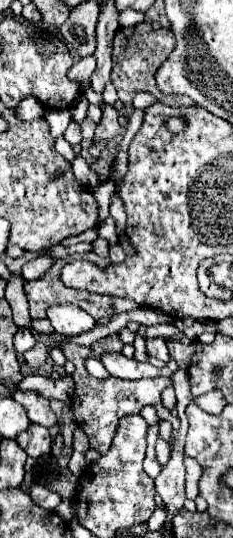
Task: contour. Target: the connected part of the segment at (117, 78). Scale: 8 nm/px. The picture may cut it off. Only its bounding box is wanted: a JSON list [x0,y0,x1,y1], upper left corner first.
[112,26,196,106]

